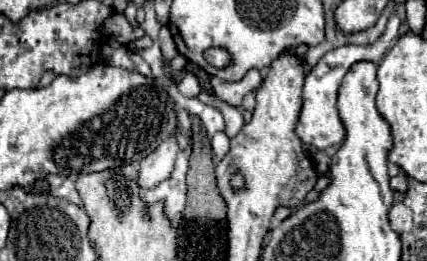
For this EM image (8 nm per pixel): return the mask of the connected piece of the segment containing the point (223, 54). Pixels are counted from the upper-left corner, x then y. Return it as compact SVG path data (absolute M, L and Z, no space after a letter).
M219 48L205 50L205 60L211 62L213 66L227 66L227 50L219 50Z

